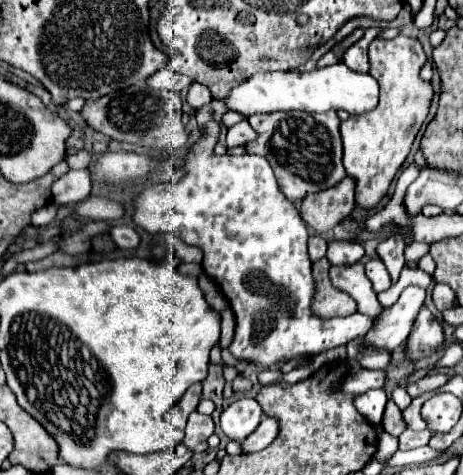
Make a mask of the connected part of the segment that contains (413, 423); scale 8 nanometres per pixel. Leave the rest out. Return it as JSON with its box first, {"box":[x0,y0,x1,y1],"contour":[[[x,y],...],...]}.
{"box":[402,391,438,429],"contour":[[[432,391],[432,393],[424,393],[422,397],[416,397],[414,401],[412,401],[412,405],[402,413],[404,415],[404,421],[408,423],[408,427],[410,429],[422,429],[422,415],[420,415],[420,409],[422,409],[422,405],[424,405],[424,401],[426,399],[430,399],[434,393],[438,393],[438,391]]]}

